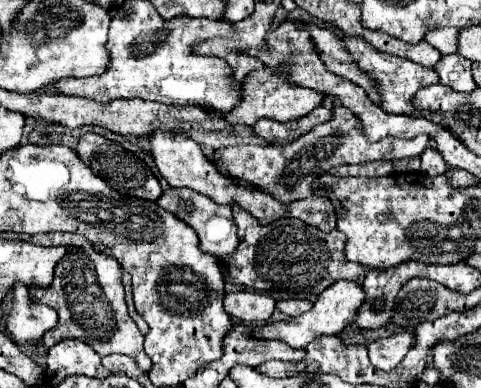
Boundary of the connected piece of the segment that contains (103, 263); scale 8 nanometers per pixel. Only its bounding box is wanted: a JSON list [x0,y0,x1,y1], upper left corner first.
[28,233,152,372]

